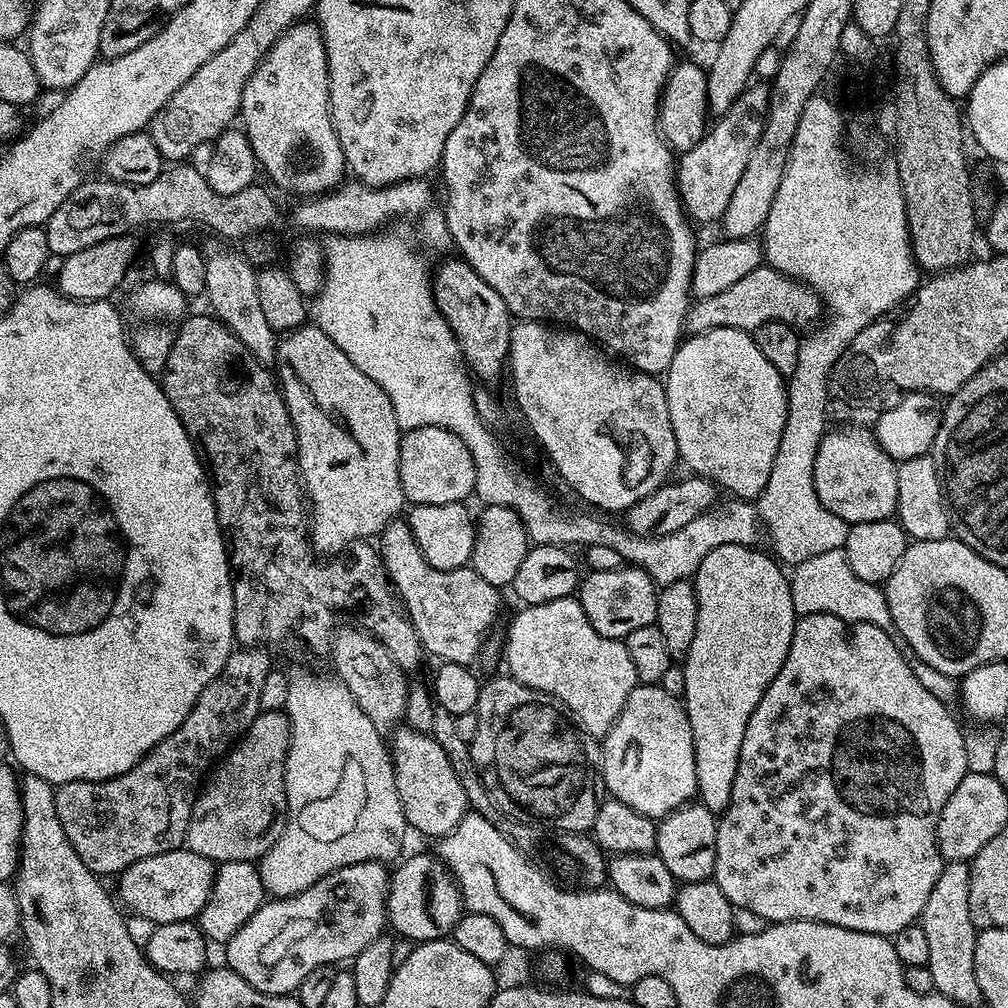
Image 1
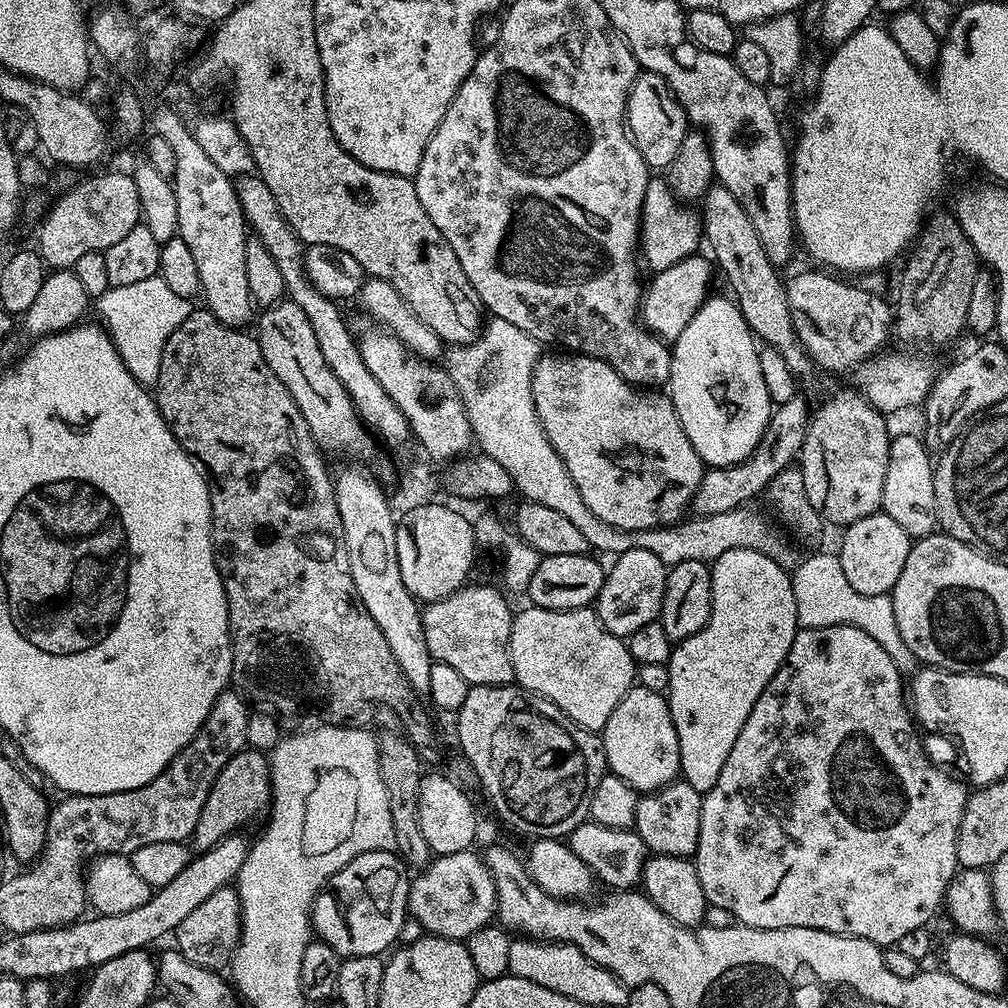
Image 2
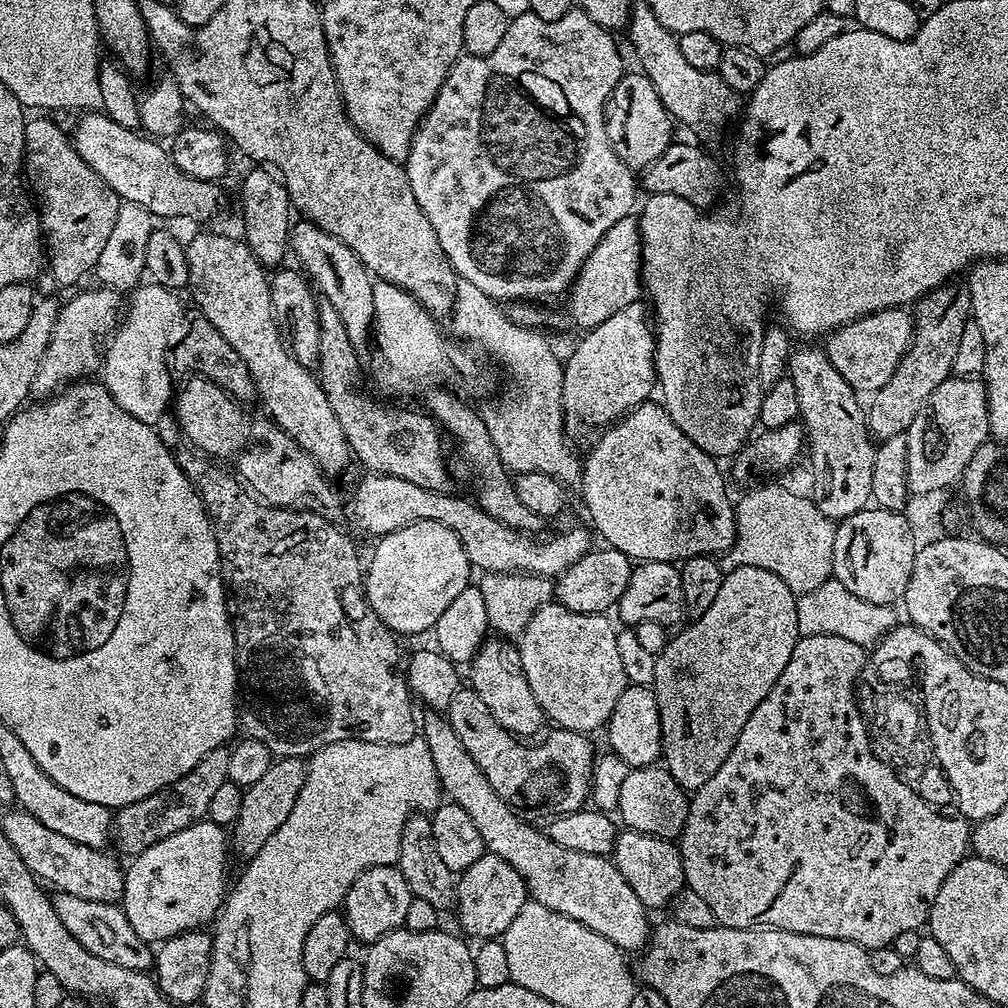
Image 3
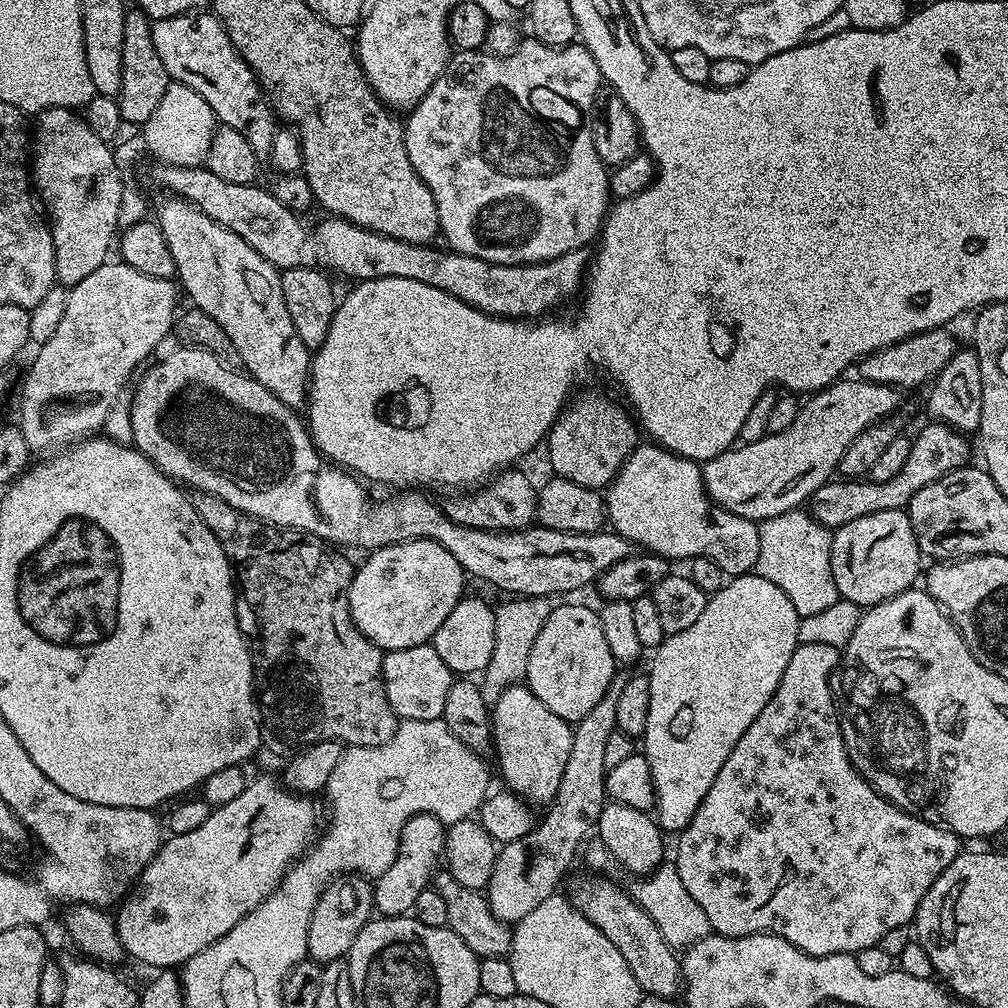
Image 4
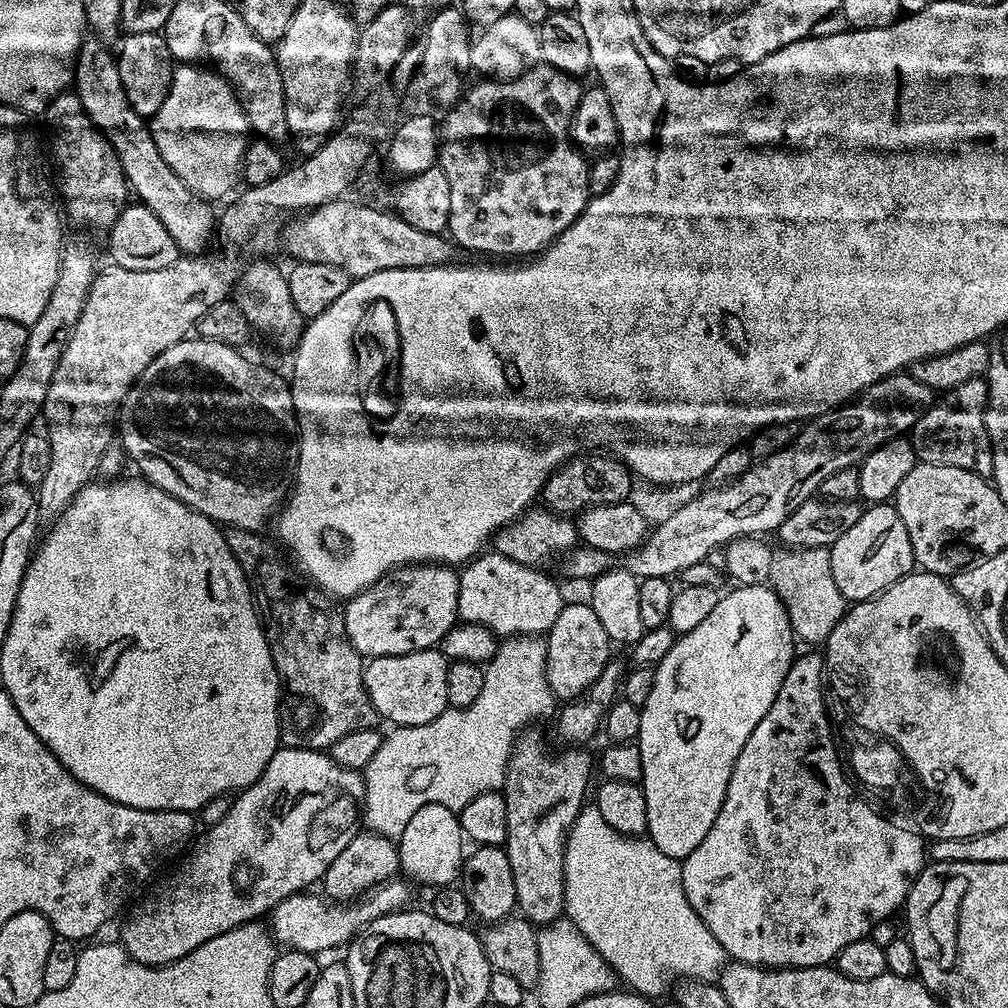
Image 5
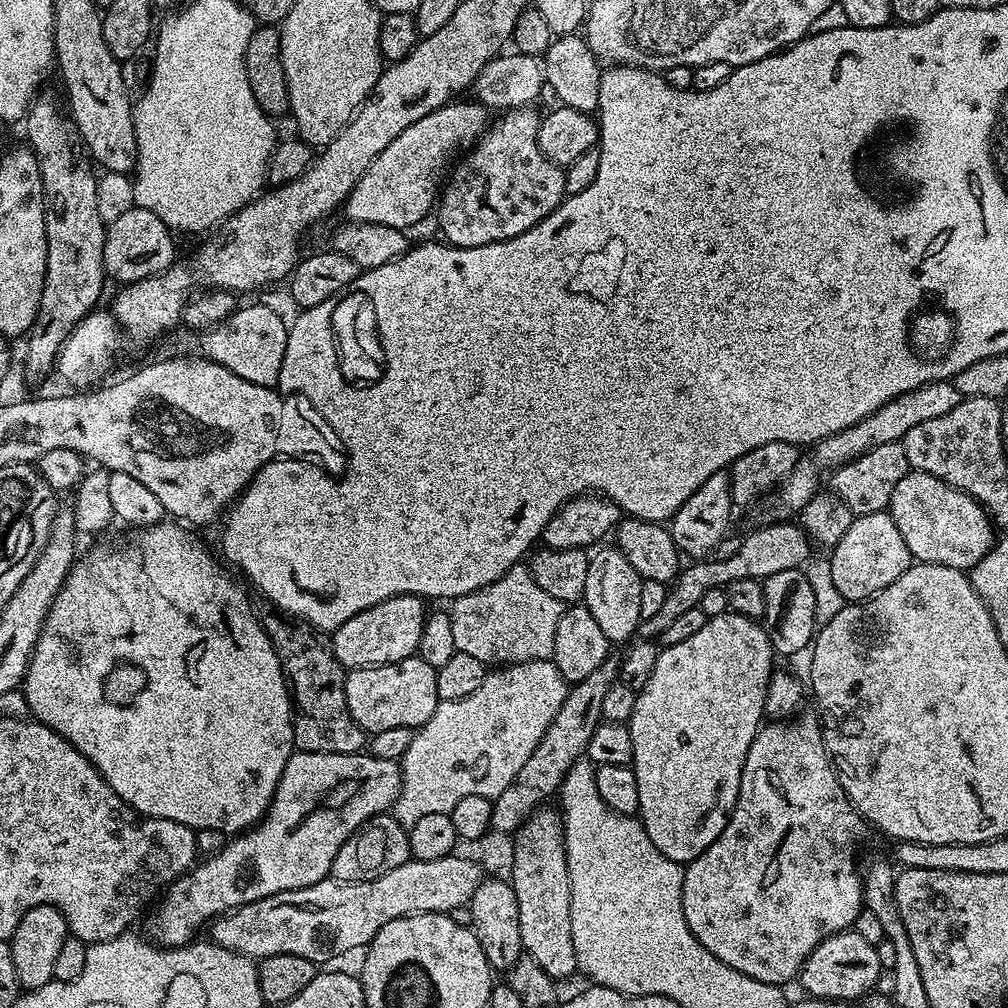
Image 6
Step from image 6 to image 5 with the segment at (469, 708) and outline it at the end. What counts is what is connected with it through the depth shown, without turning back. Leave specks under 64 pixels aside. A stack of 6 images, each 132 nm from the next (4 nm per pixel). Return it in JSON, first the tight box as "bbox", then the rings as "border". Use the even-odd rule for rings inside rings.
{"bbox":[362,636,558,838],"border":[[[510,636],[499,641],[496,652],[484,668],[482,690],[468,708],[444,712],[434,722],[426,722],[413,728],[391,729],[389,736],[380,741],[378,750],[362,770],[364,794],[362,797],[362,820],[371,831],[387,838],[399,838],[406,830],[406,822],[414,818],[414,810],[427,804],[446,806],[459,813],[483,792],[503,789],[504,776],[508,773],[508,758],[512,754],[514,741],[531,720],[544,716],[558,701],[552,695],[544,673],[546,644],[540,636]]]}

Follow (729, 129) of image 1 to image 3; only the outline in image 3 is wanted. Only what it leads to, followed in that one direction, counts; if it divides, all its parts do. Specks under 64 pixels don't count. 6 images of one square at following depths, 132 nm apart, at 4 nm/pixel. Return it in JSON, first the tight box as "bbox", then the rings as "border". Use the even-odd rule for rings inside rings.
{"bbox":[566,215,642,330],"border":[[[635,215],[618,218],[594,246],[566,293],[568,316],[587,330],[606,322],[610,314],[618,314],[626,306],[637,303],[642,296],[642,265],[640,263],[640,222]]]}

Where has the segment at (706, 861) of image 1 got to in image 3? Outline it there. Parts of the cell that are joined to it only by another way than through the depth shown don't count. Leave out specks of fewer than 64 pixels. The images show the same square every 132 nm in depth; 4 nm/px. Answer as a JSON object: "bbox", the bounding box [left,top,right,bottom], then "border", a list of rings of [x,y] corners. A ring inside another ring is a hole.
{"bbox":[616,763,689,840],"border":[[[659,763],[648,764],[645,768],[628,771],[626,779],[622,781],[616,812],[622,824],[624,819],[625,829],[672,840],[684,831],[689,799],[689,793],[680,787],[680,783],[668,773],[667,768]]]}

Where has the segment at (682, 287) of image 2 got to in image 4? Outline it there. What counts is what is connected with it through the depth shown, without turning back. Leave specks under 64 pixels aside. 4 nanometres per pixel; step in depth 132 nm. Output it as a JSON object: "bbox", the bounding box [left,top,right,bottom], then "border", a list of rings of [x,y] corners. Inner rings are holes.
{"bbox":[548,392,638,490],"border":[[[600,392],[578,396],[570,406],[565,407],[560,419],[553,422],[548,431],[548,464],[553,468],[551,471],[563,480],[604,490],[620,473],[620,468],[628,461],[628,455],[638,447],[638,424],[633,413],[619,399],[607,400]]]}

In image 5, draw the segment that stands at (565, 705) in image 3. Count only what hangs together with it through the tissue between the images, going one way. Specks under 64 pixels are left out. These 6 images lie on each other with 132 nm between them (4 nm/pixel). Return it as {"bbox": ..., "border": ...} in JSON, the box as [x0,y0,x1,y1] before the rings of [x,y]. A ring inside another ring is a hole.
{"bbox":[544,603,610,702],"border":[[[565,603],[552,629],[546,633],[546,664],[544,673],[548,686],[557,701],[567,702],[583,696],[584,691],[596,681],[598,674],[608,667],[610,641],[598,614],[594,614],[591,603]]]}

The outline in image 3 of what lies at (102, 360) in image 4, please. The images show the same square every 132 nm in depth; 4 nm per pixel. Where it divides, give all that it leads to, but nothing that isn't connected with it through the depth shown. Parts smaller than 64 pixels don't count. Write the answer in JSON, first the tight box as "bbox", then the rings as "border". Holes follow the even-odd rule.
{"bbox":[35,286,122,394],"border":[[[95,286],[89,292],[80,292],[67,305],[61,307],[58,318],[54,322],[54,334],[50,338],[50,346],[46,346],[46,354],[40,363],[36,375],[35,391],[52,394],[69,382],[79,382],[93,375],[101,367],[102,356],[96,347],[116,328],[118,317],[122,312],[121,293],[103,286]]]}

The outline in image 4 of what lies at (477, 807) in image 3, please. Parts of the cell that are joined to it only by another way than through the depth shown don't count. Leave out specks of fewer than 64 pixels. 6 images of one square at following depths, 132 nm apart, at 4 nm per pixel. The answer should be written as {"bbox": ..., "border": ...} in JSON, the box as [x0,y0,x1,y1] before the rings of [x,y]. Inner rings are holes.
{"bbox":[574,880,681,998],"border":[[[584,880],[576,888],[574,903],[590,923],[598,926],[598,930],[618,946],[622,958],[626,958],[626,966],[630,966],[630,974],[634,974],[638,981],[641,993],[673,998],[681,995],[681,957],[668,945],[654,918],[650,918],[650,914],[646,914],[629,893],[627,896],[612,880]]]}

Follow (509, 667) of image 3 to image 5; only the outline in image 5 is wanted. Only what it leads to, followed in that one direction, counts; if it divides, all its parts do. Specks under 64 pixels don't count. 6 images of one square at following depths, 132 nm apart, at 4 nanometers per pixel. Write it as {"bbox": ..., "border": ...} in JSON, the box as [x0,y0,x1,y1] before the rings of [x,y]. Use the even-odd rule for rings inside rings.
{"bbox":[504,730,594,926],"border":[[[532,730],[521,731],[508,758],[508,773],[504,776],[504,805],[508,823],[506,851],[510,870],[514,876],[518,912],[533,926],[547,926],[561,919],[564,912],[564,849],[568,829],[576,822],[585,807],[584,795],[588,792],[588,779],[594,776],[594,760],[580,746],[565,747],[564,760],[555,760],[548,744]]]}

